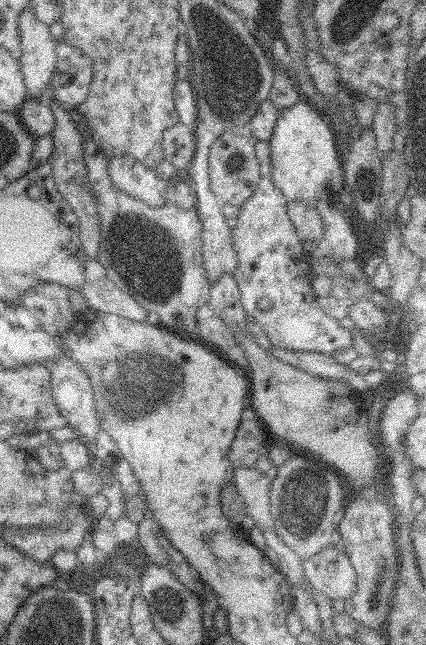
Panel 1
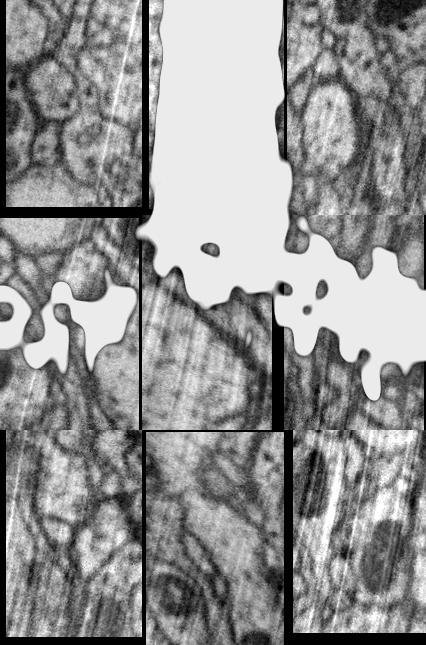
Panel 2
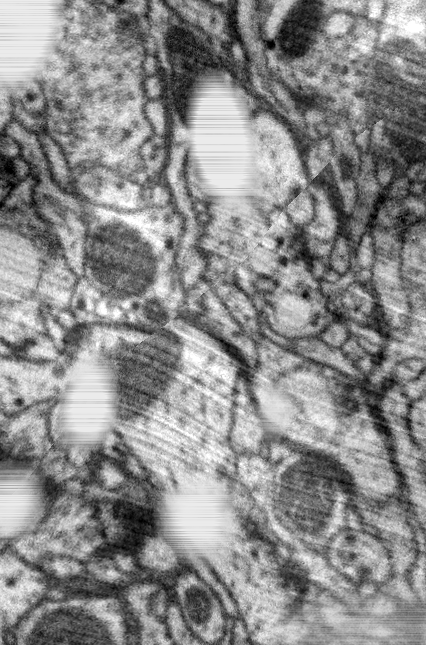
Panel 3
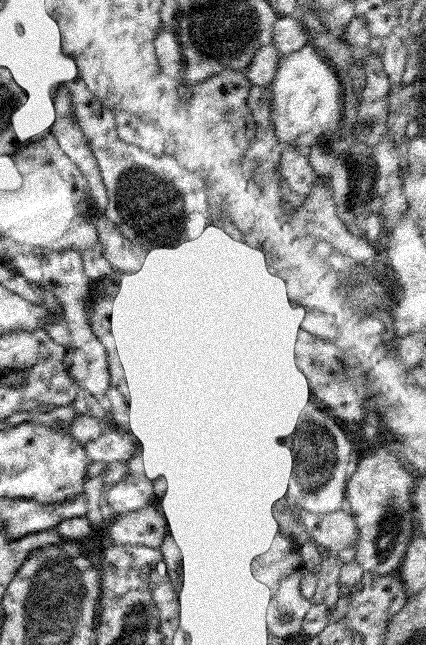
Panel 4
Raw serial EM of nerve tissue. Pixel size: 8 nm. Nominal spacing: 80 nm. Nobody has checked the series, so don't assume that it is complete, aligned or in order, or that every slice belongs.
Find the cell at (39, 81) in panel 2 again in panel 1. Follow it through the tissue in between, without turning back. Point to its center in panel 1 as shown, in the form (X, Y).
(37, 117)

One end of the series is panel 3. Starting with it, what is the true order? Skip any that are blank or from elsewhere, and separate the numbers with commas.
3, 1, 4, 2

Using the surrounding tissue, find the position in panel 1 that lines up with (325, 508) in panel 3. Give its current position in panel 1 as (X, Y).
(314, 525)

